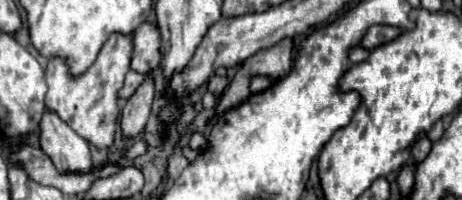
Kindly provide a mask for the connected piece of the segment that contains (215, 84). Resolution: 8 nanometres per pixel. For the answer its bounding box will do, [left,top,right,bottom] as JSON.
[208,75,228,97]

